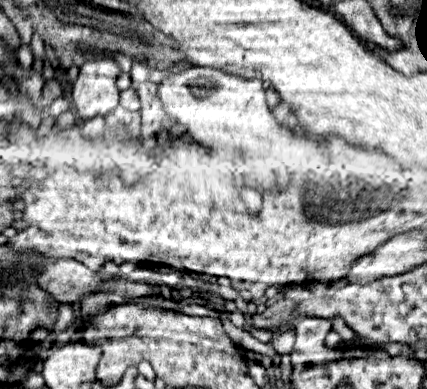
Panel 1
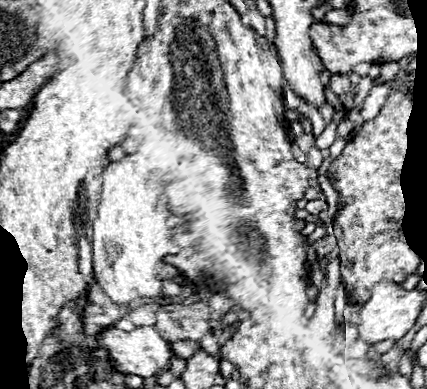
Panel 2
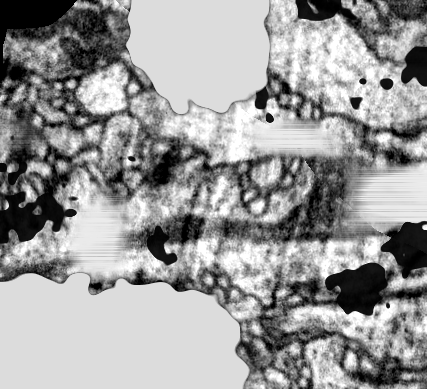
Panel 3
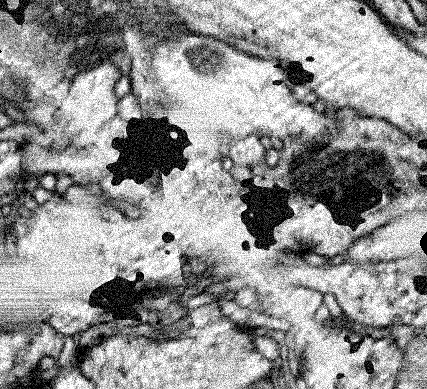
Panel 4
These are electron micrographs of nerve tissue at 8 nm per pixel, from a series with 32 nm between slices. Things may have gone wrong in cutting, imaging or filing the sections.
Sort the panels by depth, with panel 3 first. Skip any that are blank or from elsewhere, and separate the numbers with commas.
3, 2, 4, 1

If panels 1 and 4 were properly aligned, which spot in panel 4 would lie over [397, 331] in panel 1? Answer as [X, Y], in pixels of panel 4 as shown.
[382, 316]

